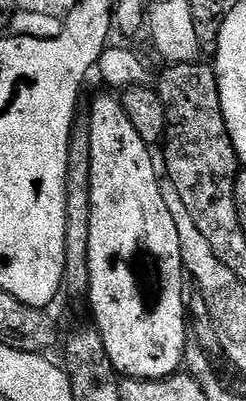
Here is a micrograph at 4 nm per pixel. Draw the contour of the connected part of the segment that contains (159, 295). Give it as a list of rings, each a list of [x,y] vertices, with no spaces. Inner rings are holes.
[[[119,96],[96,97],[92,101],[92,118],[86,121],[88,134],[90,135],[90,247],[88,248],[88,267],[90,269],[90,283],[88,284],[87,304],[92,304],[92,317],[97,329],[102,335],[102,343],[106,347],[106,355],[110,355],[110,363],[114,363],[117,374],[128,379],[138,381],[161,381],[163,377],[170,377],[181,368],[184,360],[184,344],[190,336],[190,321],[186,316],[186,292],[184,293],[184,281],[186,282],[186,270],[182,259],[182,247],[178,243],[178,227],[174,227],[174,218],[166,207],[166,199],[162,199],[162,177],[156,174],[158,161],[152,158],[153,150],[144,142],[142,135],[134,131],[134,123],[126,119],[126,111],[120,105]],[[140,253],[145,253],[152,260],[152,265],[156,268],[156,290],[149,299],[144,294],[144,289],[140,286],[140,281],[136,278],[136,260]]]

